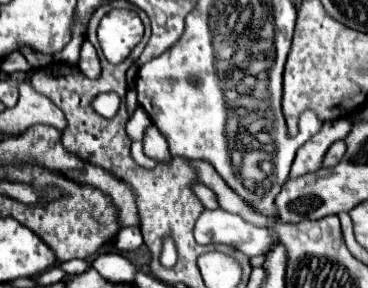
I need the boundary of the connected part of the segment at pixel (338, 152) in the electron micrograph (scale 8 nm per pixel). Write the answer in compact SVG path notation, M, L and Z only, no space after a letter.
M336 141L336 143L332 143L332 149L328 149L328 153L326 153L326 157L324 157L324 167L332 167L332 165L336 165L336 163L344 157L344 151L346 151L344 141Z

